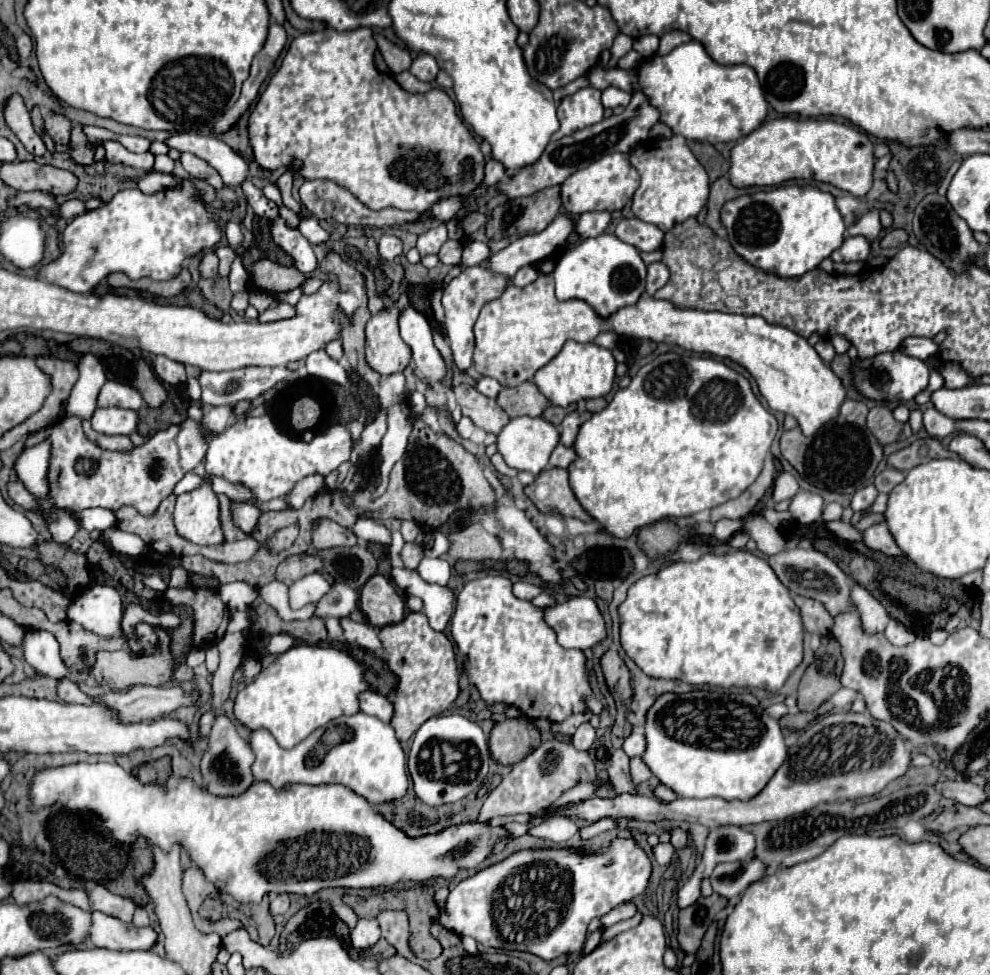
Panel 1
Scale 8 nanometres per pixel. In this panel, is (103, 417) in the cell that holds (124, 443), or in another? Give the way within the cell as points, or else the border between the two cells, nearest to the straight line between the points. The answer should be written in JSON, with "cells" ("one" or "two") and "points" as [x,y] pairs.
{"cells":"two","points":[[91,419],[92,428],[96,432],[109,435],[124,435],[132,437]]}

